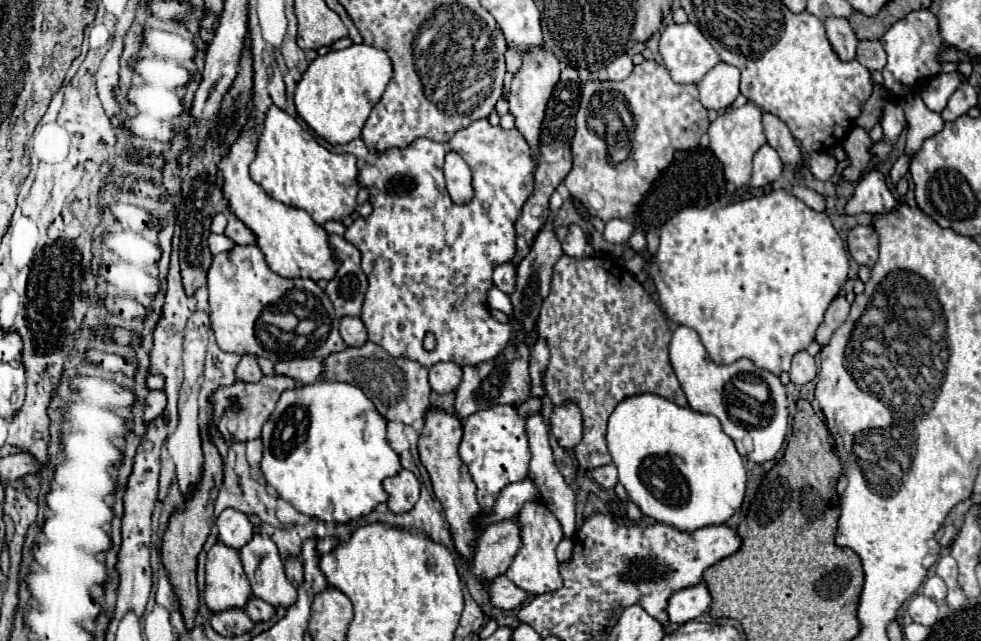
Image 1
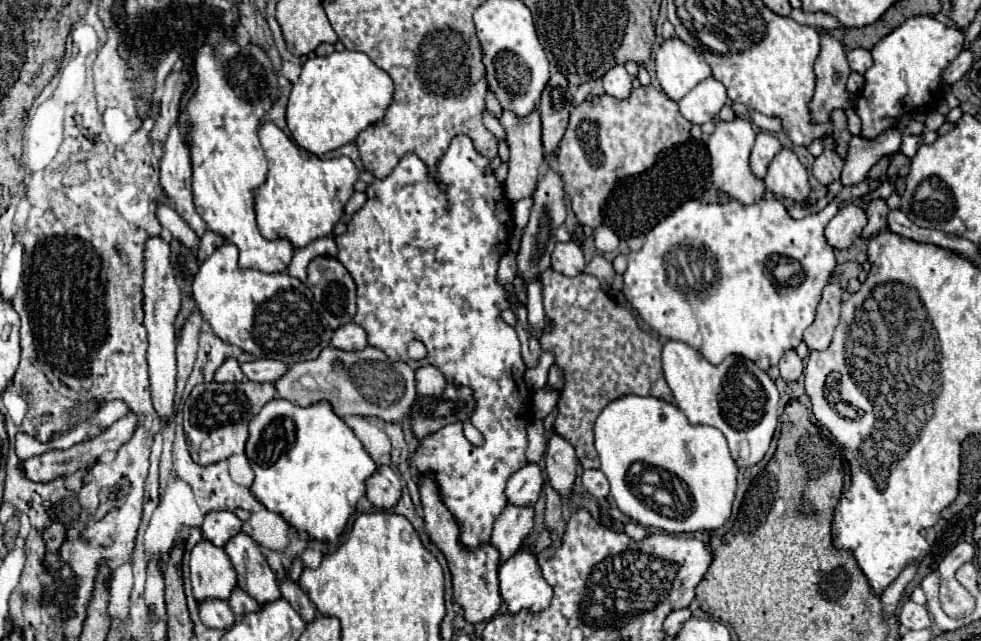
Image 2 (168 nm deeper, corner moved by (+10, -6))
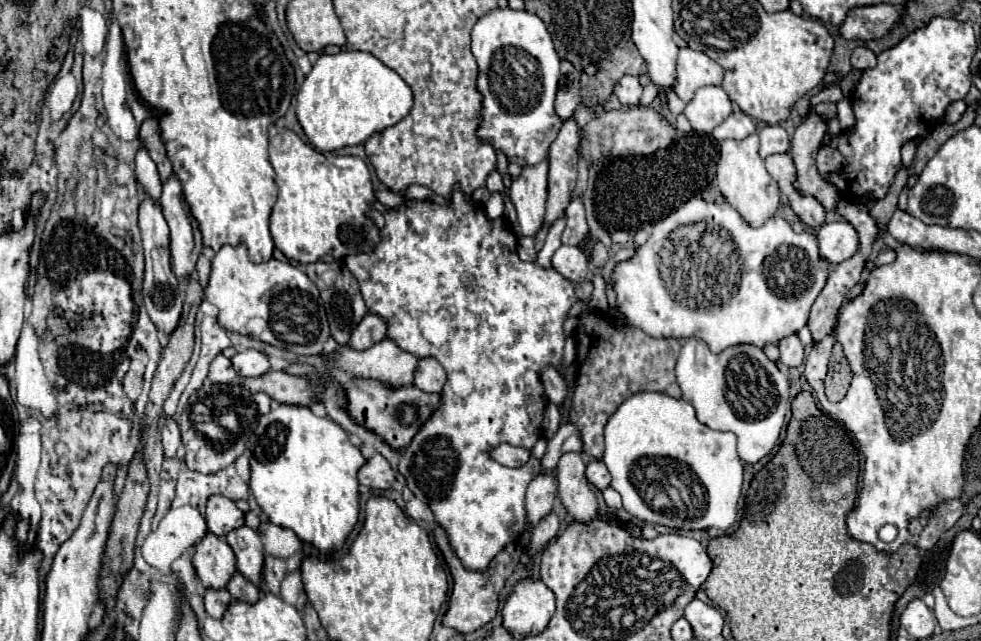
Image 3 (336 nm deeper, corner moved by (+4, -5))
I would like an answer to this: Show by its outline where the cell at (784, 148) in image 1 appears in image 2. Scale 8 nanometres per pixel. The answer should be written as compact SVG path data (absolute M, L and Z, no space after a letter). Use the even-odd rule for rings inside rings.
M781 151L767 167L765 185L775 197L805 203L809 197L807 171L793 151Z

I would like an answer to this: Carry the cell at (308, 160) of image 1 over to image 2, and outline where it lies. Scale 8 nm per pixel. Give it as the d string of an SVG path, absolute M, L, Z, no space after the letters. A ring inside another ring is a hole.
M269 121L261 125L259 139L269 161L267 181L255 191L255 213L261 235L271 241L287 239L295 251L315 239L331 237L347 201L355 193L353 185L359 179L355 163L349 157L319 159Z

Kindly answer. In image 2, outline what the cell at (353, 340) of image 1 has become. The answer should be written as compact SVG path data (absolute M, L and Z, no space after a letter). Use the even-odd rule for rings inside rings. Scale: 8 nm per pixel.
M351 321L351 323L339 327L333 333L331 345L337 347L337 349L343 349L343 351L365 349L367 347L367 333L365 333L365 329L361 325L357 325L357 323Z

